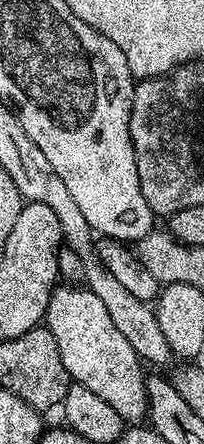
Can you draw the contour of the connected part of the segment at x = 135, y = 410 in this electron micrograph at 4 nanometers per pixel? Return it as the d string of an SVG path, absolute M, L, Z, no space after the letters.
M85 286L55 287L48 302L44 327L52 334L52 338L56 338L56 346L60 346L60 359L64 361L64 370L68 370L73 383L88 386L88 390L95 392L99 398L104 398L104 402L108 402L108 406L112 406L112 410L120 414L123 422L142 422L147 419L147 373L142 372L143 361L139 360L136 350L132 350L128 338L124 338L124 334L116 330L108 309L104 302L100 302L100 298L96 298L96 294L92 294Z

